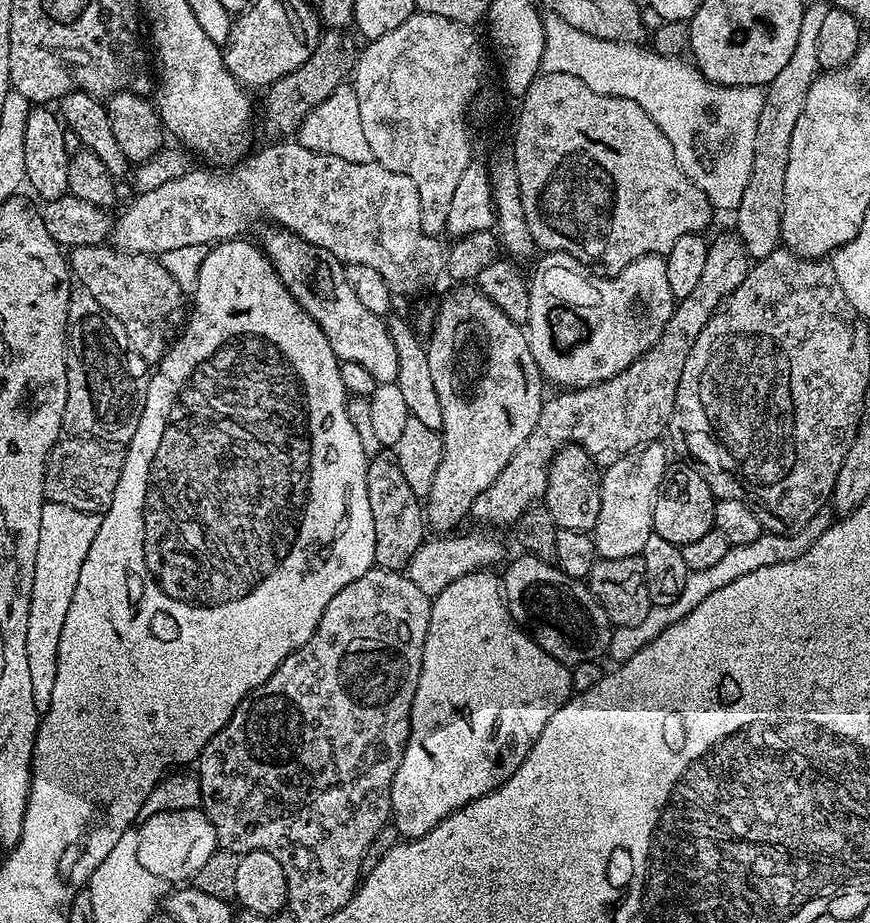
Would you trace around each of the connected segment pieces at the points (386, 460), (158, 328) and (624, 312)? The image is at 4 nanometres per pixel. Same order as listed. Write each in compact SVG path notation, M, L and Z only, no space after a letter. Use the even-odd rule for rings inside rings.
M383 450L369 459L366 470L366 494L370 498L370 514L374 514L375 567L389 568L392 572L407 569L410 558L414 558L414 550L418 550L418 546L426 539L426 512L422 507L421 497L416 496L414 490L410 490L406 477L402 475L402 466L398 466L395 451Z
M95 244L71 249L70 271L79 287L93 296L102 310L122 322L131 351L149 362L159 362L164 357L174 333L185 323L186 292L174 282L159 259L130 256L111 246Z
M565 252L541 255L535 264L536 269L533 270L532 276L530 272L528 285L528 345L534 354L534 362L540 367L541 376L550 382L557 380L560 386L571 386L573 389L589 388L626 370L626 366L630 366L646 350L650 350L654 342L658 342L678 303L676 296L670 294L664 256L638 258L611 278L605 278L603 275L591 276L588 273L591 271L585 265Z

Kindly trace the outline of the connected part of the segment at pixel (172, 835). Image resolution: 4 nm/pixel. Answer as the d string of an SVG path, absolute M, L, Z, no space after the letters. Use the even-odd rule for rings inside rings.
M199 807L154 814L144 822L136 832L138 862L142 862L142 866L146 866L150 874L162 878L165 882L191 881L192 876L198 874L198 869L208 861L210 854L218 850L214 826L208 820L208 815Z

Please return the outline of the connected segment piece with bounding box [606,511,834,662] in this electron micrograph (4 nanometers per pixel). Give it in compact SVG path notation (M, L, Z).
M823 511L810 522L806 522L806 526L802 526L800 532L785 534L765 531L758 538L754 538L754 542L750 542L746 546L731 545L726 550L726 555L715 566L710 566L710 570L688 573L686 586L682 586L682 594L678 594L675 602L653 606L638 626L613 627L606 653L607 659L612 659L612 662L623 662L634 654L638 654L638 650L642 650L647 644L654 642L654 638L658 638L658 634L662 634L662 630L666 630L670 626L674 626L674 622L686 618L686 614L690 614L690 610L694 610L694 606L698 606L698 602L710 598L710 594L714 594L714 590L722 590L722 586L730 586L730 582L742 578L742 574L750 574L753 570L762 570L762 566L774 566L778 562L788 562L806 554L806 550L810 550L810 546L814 546L814 542L818 542L818 538L822 538L822 534L832 523L834 523L833 517L827 511Z

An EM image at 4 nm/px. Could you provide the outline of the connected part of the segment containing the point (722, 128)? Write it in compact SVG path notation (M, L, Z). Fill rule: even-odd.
M544 12L543 74L574 74L594 94L630 98L670 138L674 158L689 178L706 194L713 209L739 206L754 166L754 138L762 113L764 92L754 86L727 88L711 84L687 59L664 57L651 47L604 41L576 30L552 12Z

